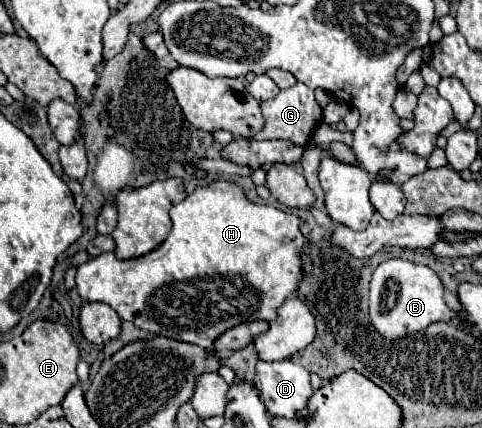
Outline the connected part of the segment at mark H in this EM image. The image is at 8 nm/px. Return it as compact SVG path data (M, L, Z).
M211 181L205 187L197 187L193 193L189 193L189 197L185 197L181 203L173 205L169 215L171 215L171 221L173 221L171 233L153 251L149 251L149 253L145 253L141 257L135 257L135 259L127 259L127 261L125 259L117 259L115 253L101 253L99 257L93 257L87 263L79 265L77 267L77 291L79 291L79 295L85 301L101 301L101 303L111 305L123 321L131 321L137 327L141 327L143 331L149 331L149 333L161 335L161 337L171 337L171 339L177 339L177 341L197 343L201 347L211 347L219 335L223 335L227 329L231 329L235 325L241 325L245 321L257 321L257 319L273 321L273 319L277 319L277 309L283 305L283 301L293 291L299 289L299 283L303 279L301 257L303 257L303 253L307 249L307 237L299 229L303 221L297 215L285 213L285 211L281 211L281 209L277 209L273 205L259 205L259 203L249 201L245 197L243 187L239 187L233 181Z

